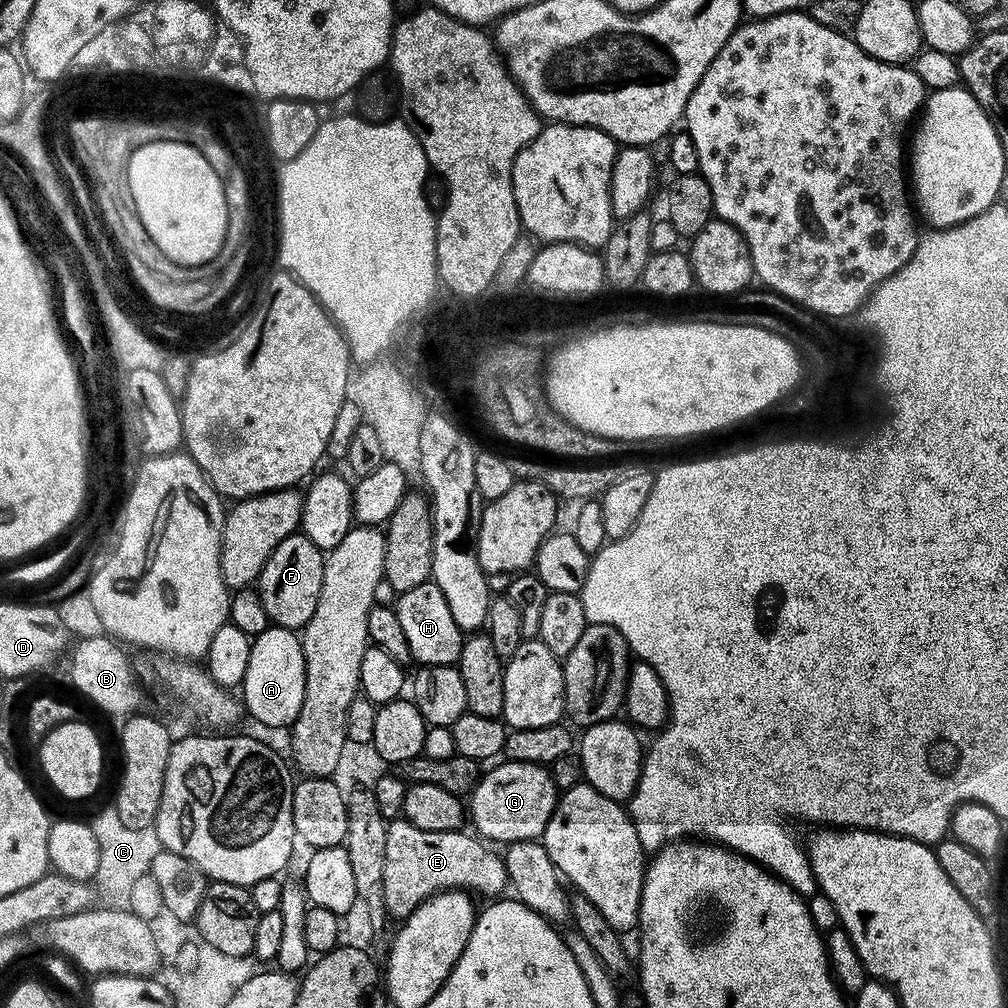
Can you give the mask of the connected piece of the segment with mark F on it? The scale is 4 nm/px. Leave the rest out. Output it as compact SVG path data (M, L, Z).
M301 532L287 536L268 556L260 571L256 589L269 621L275 627L300 630L313 617L318 594L321 593L324 557L323 551Z

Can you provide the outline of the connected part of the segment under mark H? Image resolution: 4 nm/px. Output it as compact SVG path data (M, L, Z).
M427 582L406 590L395 597L394 607L398 614L398 622L402 622L402 630L406 634L406 642L410 645L410 654L417 665L443 664L455 665L460 659L460 651L466 636L461 632L458 622L450 614L450 605L442 590L434 583Z

